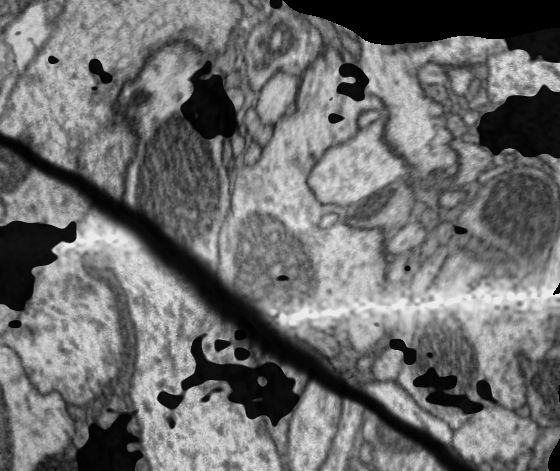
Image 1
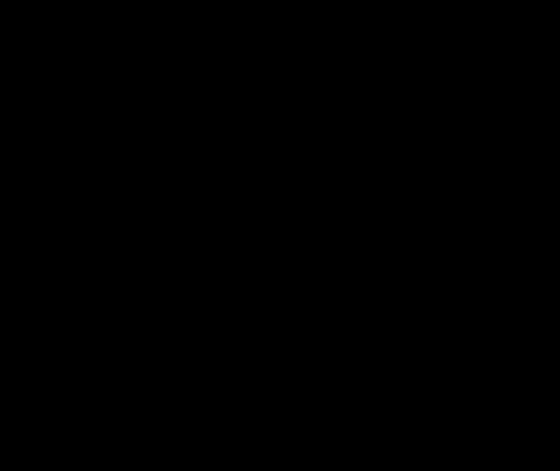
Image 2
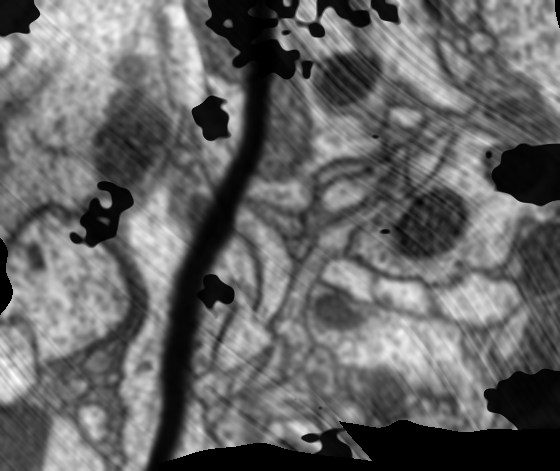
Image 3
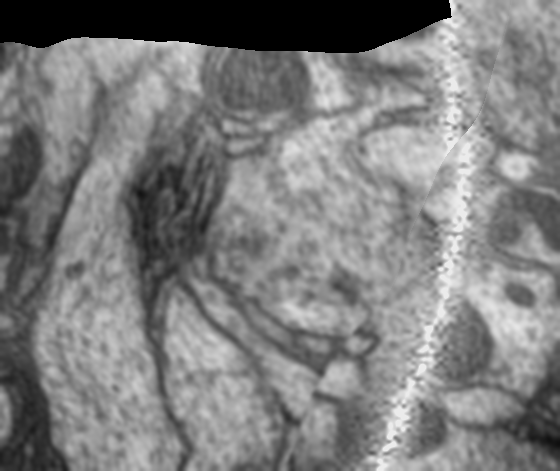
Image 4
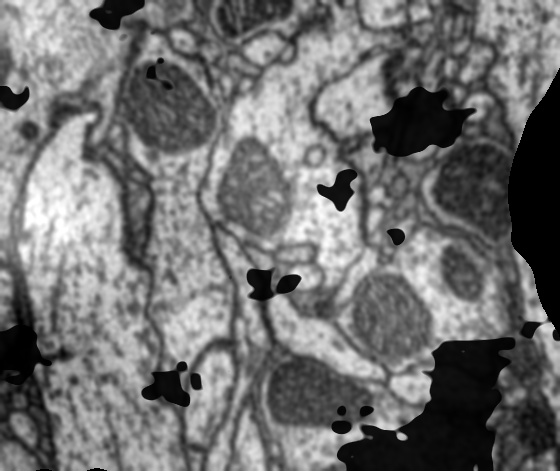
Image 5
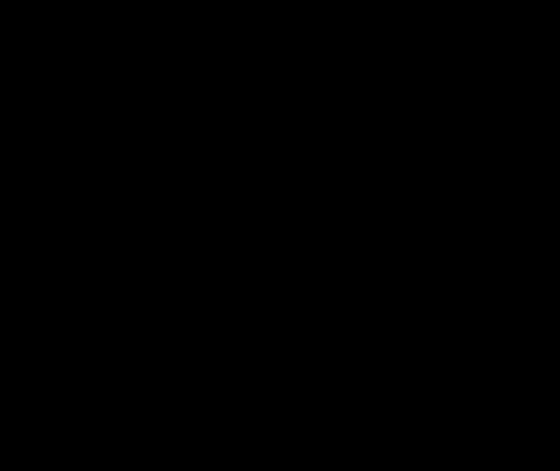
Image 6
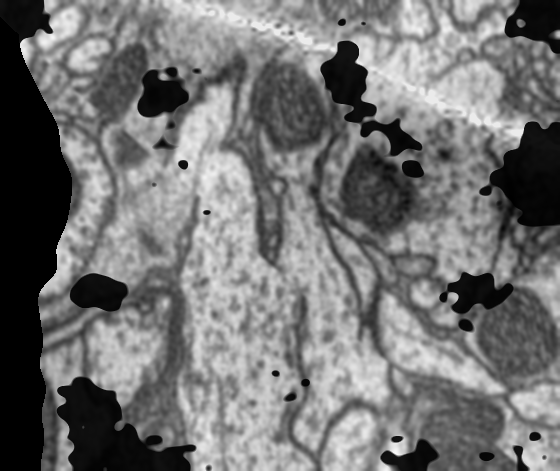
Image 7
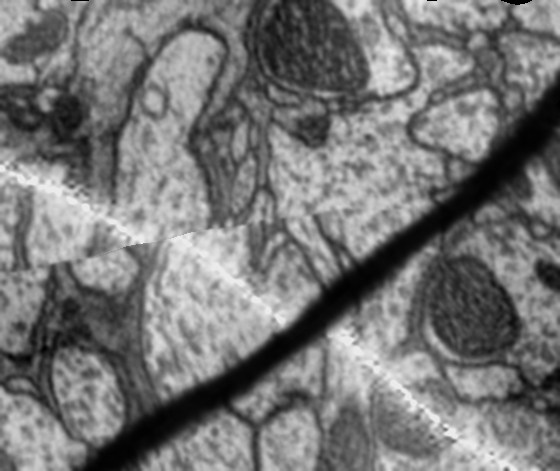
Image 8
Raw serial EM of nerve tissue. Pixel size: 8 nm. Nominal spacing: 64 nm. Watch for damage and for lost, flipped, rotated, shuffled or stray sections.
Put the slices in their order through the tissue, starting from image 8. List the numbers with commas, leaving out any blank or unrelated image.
8, 4, 7, 5, 1, 3

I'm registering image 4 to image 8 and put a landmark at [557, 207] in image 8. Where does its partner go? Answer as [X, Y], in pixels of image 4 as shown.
[539, 247]

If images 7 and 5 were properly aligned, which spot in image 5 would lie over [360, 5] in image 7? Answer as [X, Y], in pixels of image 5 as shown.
[260, 19]

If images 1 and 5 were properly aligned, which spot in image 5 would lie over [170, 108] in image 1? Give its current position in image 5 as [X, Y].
[143, 50]

